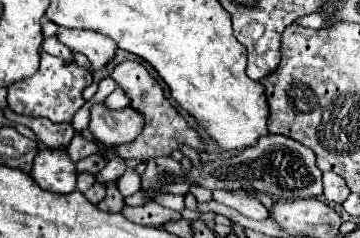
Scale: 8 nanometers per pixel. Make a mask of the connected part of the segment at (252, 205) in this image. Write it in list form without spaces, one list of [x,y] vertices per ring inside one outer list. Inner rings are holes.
[[[213,191],[213,199],[217,203],[237,209],[241,215],[251,217],[251,219],[267,219],[269,217],[269,211],[251,195],[241,195],[241,193],[233,193],[233,191]]]

